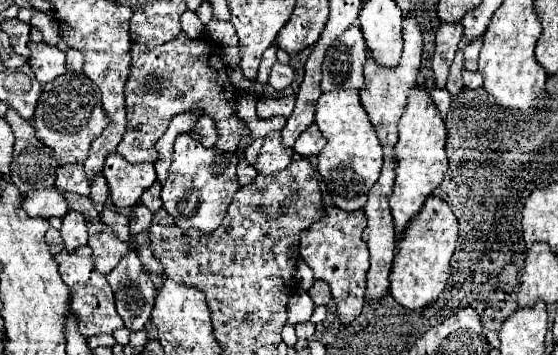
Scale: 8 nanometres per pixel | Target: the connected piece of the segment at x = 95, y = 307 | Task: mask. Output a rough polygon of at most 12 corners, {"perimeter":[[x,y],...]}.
{"perimeter":[[91,247],[61,251],[79,333],[113,333],[123,321],[113,291],[95,271]]}

